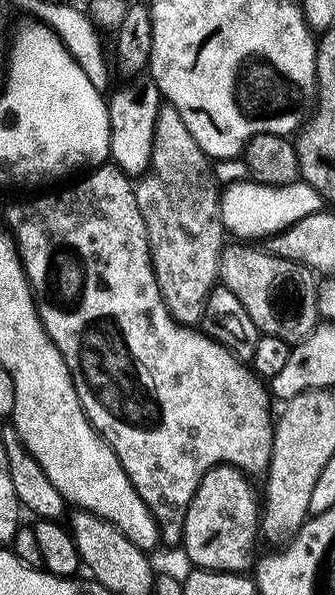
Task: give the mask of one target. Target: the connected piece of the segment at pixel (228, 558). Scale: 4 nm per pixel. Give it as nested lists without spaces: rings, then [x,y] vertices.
[[[220,466],[214,468],[209,475],[207,475],[201,482],[201,486],[197,490],[197,494],[193,498],[193,502],[189,506],[187,511],[187,517],[185,518],[185,526],[183,527],[183,543],[181,545],[182,551],[187,551],[187,556],[192,560],[196,569],[203,569],[211,572],[227,572],[227,573],[242,573],[247,574],[251,571],[251,563],[255,560],[255,539],[258,541],[261,536],[261,500],[255,497],[255,488],[251,484],[246,472],[243,472],[239,468],[229,468],[226,466]]]

